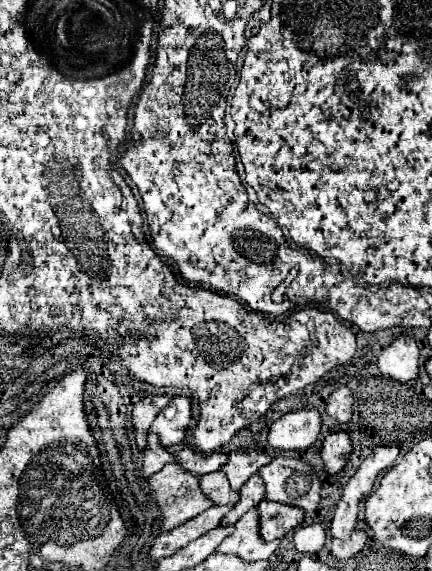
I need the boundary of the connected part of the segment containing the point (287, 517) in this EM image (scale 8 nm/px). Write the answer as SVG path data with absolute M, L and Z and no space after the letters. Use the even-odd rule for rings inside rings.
M262 500L254 510L260 516L258 534L266 542L284 538L304 520L304 512L300 512L300 508L296 510L292 506L276 504L276 502L268 502L268 500Z

